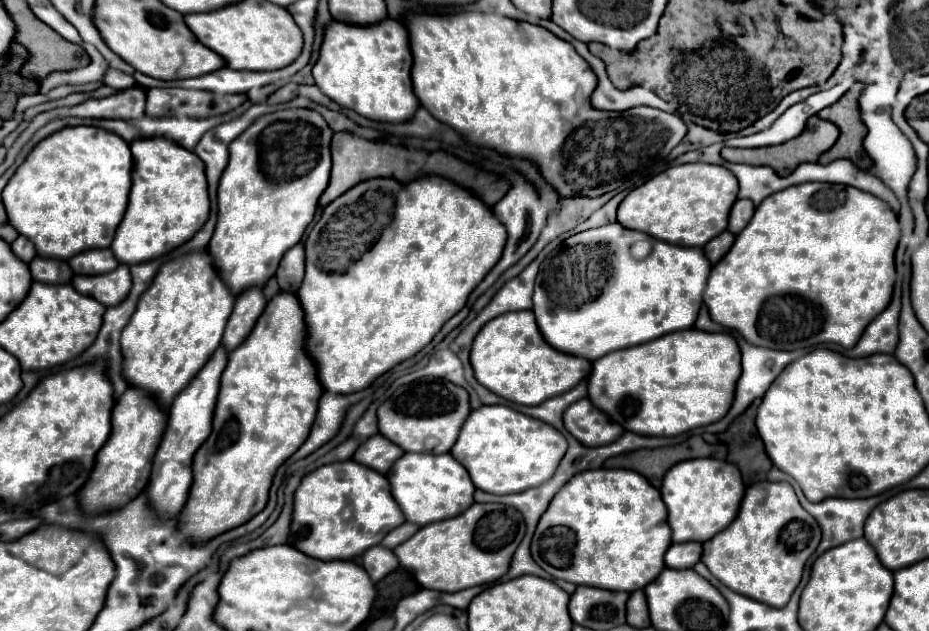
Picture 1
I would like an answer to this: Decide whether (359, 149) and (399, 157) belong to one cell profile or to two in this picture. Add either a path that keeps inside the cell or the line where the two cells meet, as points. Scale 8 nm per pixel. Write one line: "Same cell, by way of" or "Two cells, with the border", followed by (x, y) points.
Same cell, by way of (379, 153)

